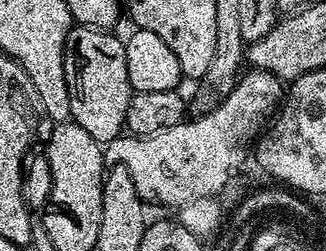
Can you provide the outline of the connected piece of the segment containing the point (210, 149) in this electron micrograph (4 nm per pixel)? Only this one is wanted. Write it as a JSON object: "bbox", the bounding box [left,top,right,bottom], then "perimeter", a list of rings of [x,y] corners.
{"bbox":[104,70,285,209],"perimeter":[[[245,70],[232,92],[211,111],[153,135],[120,135],[106,144],[104,158],[112,165],[126,165],[138,197],[148,205],[165,203],[179,209],[196,199],[219,196],[219,191],[239,173],[244,158],[249,158],[250,148],[269,126],[285,94],[285,84],[274,73]]]}

